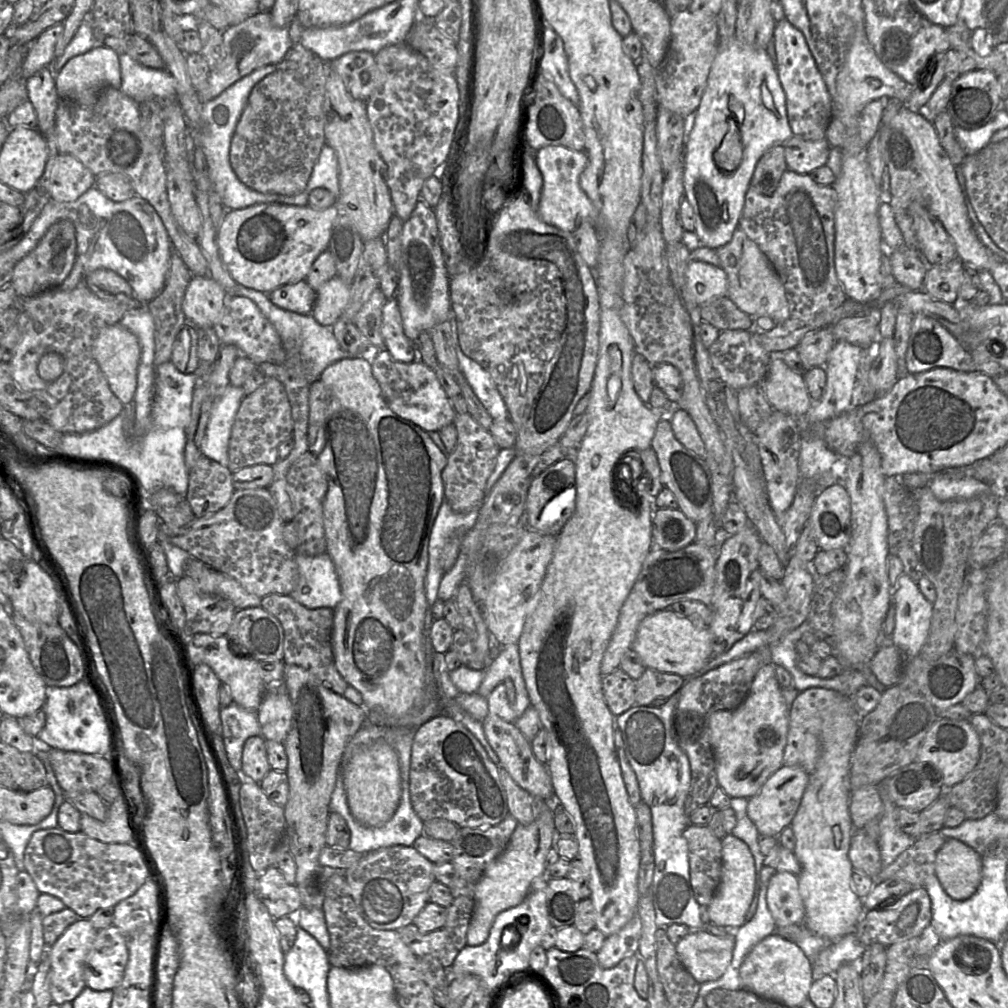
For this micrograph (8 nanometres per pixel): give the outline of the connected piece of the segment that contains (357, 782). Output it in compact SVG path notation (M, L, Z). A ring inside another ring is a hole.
M385 741L358 750L344 769L344 785L353 817L366 827L380 827L395 814L402 794L399 760L396 751Z

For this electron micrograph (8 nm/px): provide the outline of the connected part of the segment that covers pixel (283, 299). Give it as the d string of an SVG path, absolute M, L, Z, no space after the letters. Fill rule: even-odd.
M301 280L276 288L268 297L282 309L299 314L311 314L316 301L316 291L306 280Z

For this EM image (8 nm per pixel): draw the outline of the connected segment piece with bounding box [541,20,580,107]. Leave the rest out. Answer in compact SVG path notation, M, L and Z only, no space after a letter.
M543 23L543 57L541 62L542 73L548 73L561 94L579 107L580 97L570 79L567 55L564 51L560 36L547 24Z

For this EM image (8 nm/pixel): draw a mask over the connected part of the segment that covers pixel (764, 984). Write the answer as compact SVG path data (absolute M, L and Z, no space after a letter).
M776 932L756 944L740 967L740 979L744 989L759 997L789 1007L799 1007L808 998L813 981L812 963L802 950Z

